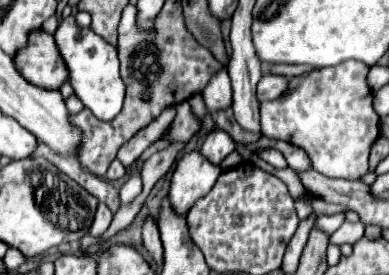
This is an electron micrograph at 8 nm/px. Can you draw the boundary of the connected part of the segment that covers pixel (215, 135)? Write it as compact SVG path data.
M214 130L214 132L210 132L208 134L208 138L206 138L206 142L202 144L202 148L200 148L200 152L212 162L212 164L220 164L230 152L234 152L236 150L236 142L234 142L234 138L228 134L228 132L224 132L224 130Z

